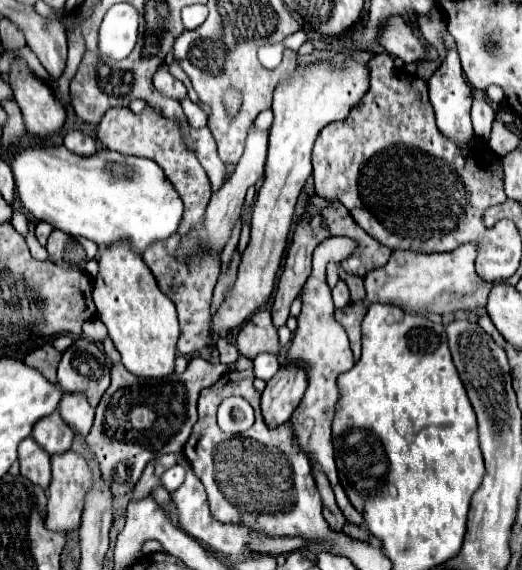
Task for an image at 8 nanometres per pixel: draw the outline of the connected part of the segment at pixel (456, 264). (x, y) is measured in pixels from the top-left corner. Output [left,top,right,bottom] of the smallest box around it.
[334,244,492,360]

